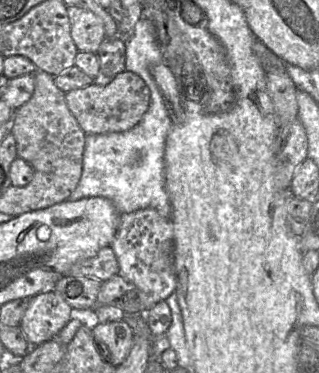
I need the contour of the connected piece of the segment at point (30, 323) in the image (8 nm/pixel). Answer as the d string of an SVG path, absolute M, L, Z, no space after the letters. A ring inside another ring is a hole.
M55 290L30 298L20 327L32 347L50 341L71 320L72 307Z

